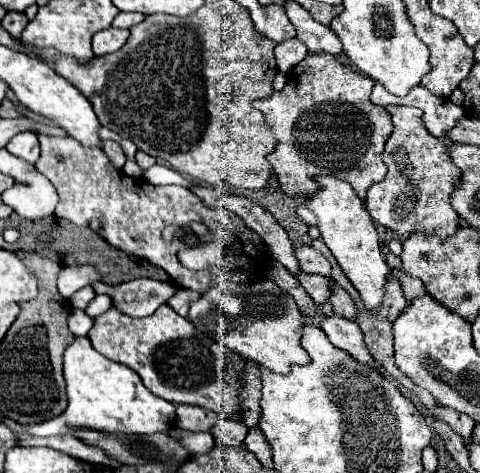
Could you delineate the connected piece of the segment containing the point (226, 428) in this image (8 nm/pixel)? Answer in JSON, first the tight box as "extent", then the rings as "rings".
{"extent":[212,420,248,446],"rings":[[[218,420],[212,428],[212,434],[220,446],[242,446],[248,428],[238,420]]]}

